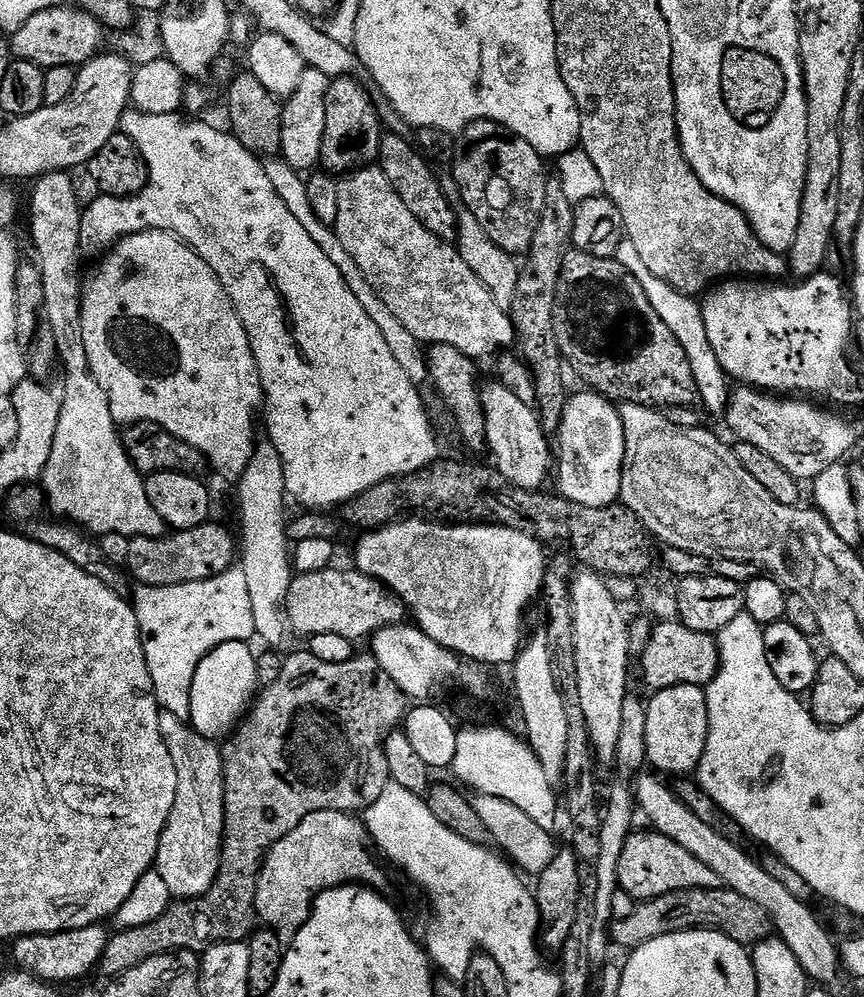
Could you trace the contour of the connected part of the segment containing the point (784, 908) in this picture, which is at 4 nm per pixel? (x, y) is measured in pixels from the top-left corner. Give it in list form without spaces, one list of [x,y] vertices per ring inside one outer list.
[[[655,775],[644,776],[636,784],[636,796],[634,792],[634,804],[640,812],[649,820],[651,827],[661,832],[670,842],[676,842],[689,854],[694,854],[702,866],[708,866],[717,881],[723,887],[729,888],[734,894],[742,894],[746,902],[754,902],[770,925],[775,935],[784,943],[792,955],[795,967],[800,968],[808,976],[828,976],[832,972],[832,963],[838,960],[838,948],[828,937],[826,931],[820,928],[820,924],[808,912],[807,908],[798,900],[791,890],[784,892],[780,888],[781,879],[772,877],[760,864],[755,864],[740,848],[735,848],[724,834],[718,834],[710,826],[700,822],[691,813],[686,805],[681,804],[677,793],[671,788],[666,788]]]

